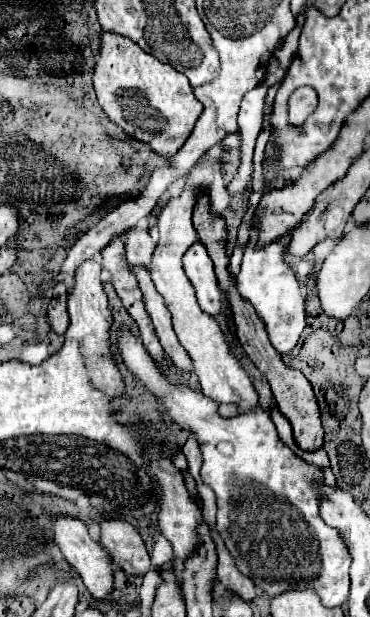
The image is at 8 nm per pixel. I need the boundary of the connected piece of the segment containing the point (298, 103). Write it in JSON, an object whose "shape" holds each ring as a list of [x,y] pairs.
{"shape":[[[308,86],[298,88],[288,102],[288,124],[302,126],[316,106],[318,106],[318,94],[314,92],[314,88]]]}

